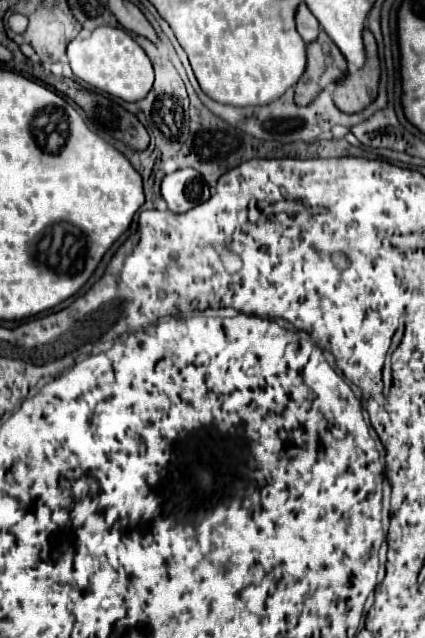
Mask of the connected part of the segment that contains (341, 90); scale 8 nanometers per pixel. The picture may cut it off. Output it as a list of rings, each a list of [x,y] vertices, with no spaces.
[[[370,30],[364,32],[364,46],[366,46],[366,66],[362,70],[348,72],[344,80],[338,82],[334,90],[334,104],[338,110],[346,114],[362,112],[366,106],[370,106],[378,96],[378,84],[380,84],[380,58],[378,58],[378,46]]]

